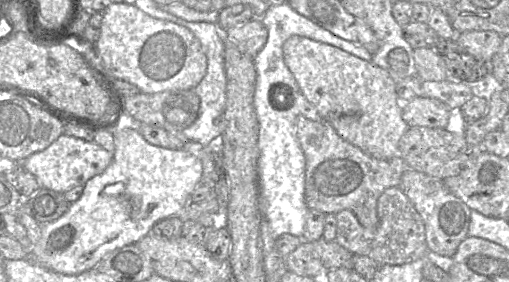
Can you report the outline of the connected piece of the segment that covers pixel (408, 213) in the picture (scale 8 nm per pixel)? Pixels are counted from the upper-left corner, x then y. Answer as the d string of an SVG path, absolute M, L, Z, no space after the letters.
M397 187L387 188L377 200L378 224L374 228L366 228L357 219L352 210L344 209L335 214L337 235L335 242L354 255L367 256L379 265L402 265L423 258L428 252L425 226L421 216L408 197Z

